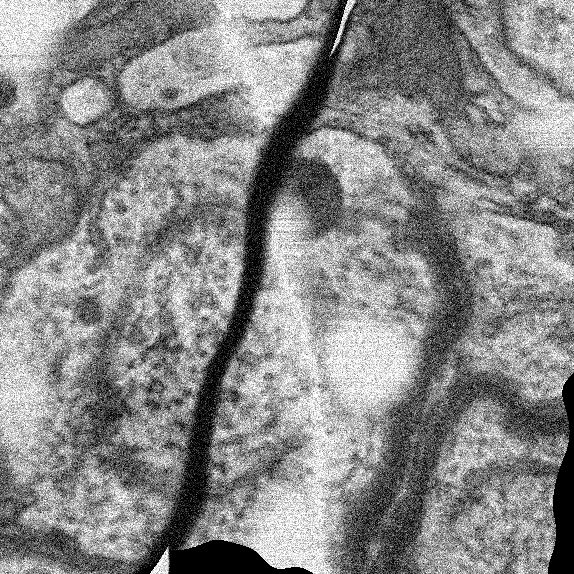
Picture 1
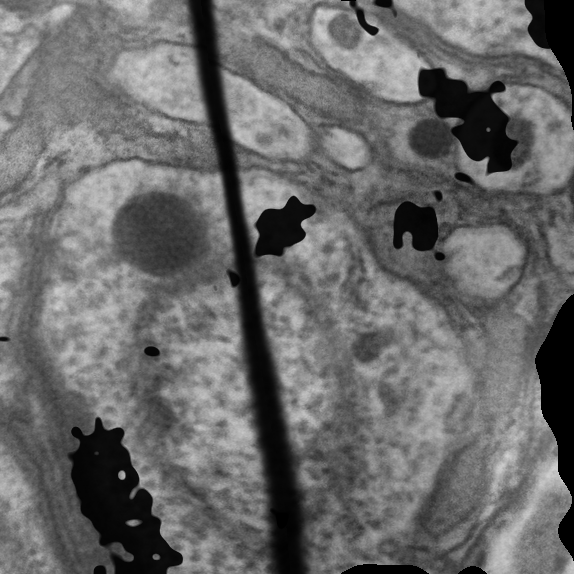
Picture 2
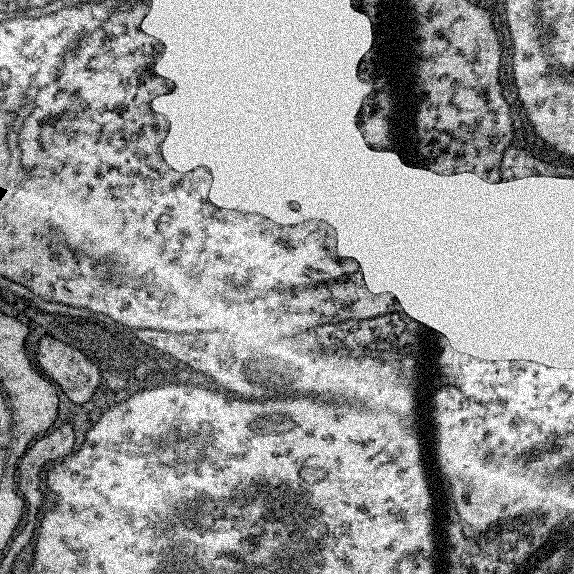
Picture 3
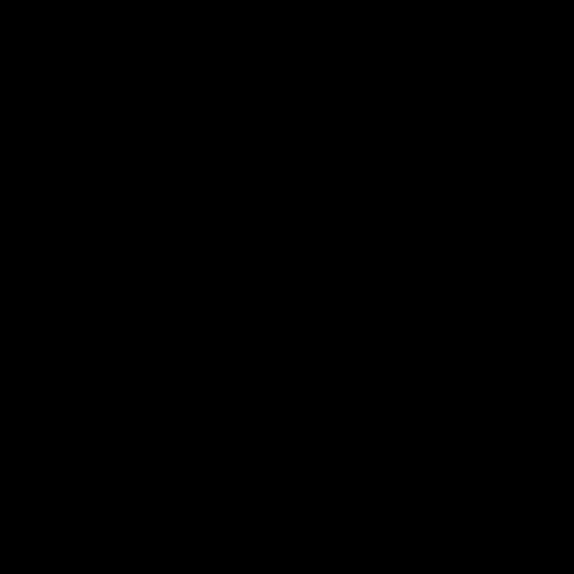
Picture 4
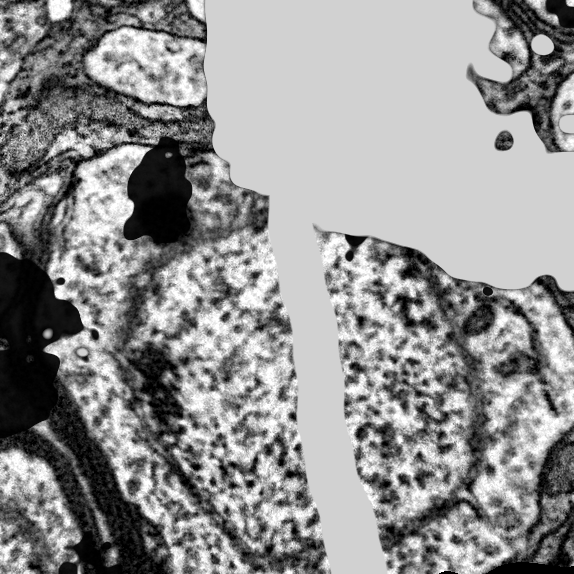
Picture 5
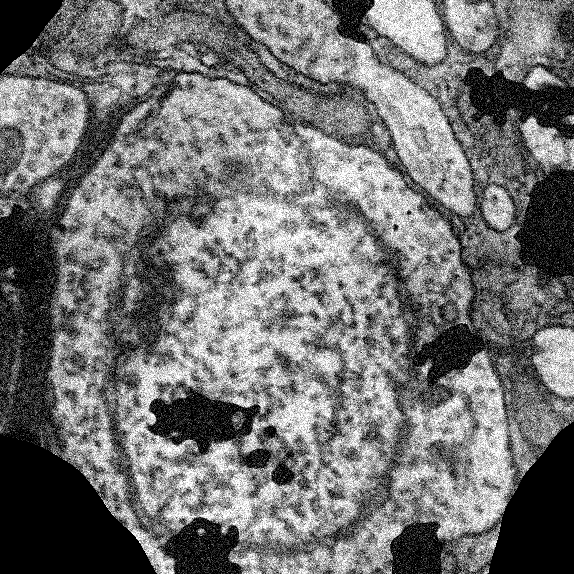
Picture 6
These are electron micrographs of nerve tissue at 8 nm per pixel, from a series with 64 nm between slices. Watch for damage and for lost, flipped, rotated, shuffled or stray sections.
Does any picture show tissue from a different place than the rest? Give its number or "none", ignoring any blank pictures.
3

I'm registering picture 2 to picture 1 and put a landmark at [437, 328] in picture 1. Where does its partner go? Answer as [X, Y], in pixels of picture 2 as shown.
[48, 353]

